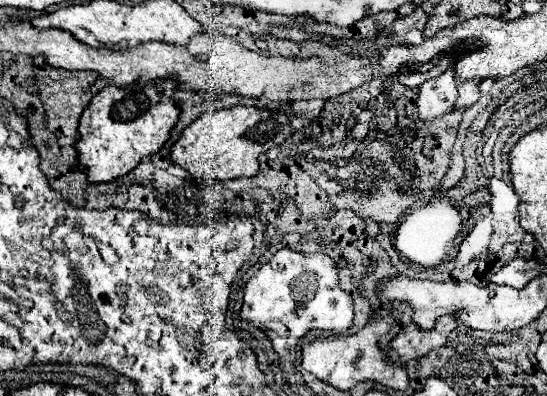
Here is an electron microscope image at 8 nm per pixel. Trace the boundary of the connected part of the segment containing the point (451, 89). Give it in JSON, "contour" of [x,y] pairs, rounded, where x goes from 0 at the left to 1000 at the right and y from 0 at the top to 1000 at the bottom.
{"contour":[[[819,174],[819,184],[808,184],[804,194],[779,205],[768,215],[764,230],[764,290],[768,301],[793,301],[834,265],[834,199],[830,199],[830,174]]]}

